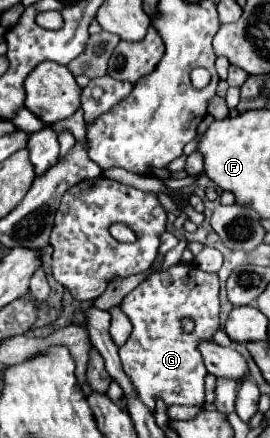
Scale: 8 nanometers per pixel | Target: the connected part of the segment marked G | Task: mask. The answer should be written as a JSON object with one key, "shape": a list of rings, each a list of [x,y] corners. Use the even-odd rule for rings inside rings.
{"shape":[[[177,263],[177,265],[171,265],[171,267],[165,269],[165,271],[159,271],[159,273],[149,275],[141,285],[137,285],[137,287],[123,299],[121,309],[123,309],[123,313],[131,319],[133,331],[131,331],[131,337],[127,339],[127,343],[119,349],[119,357],[121,357],[123,371],[125,371],[125,375],[129,375],[129,379],[131,379],[131,383],[133,383],[133,387],[135,387],[135,391],[137,391],[137,397],[141,399],[141,403],[145,403],[151,413],[155,413],[155,397],[161,397],[167,407],[171,407],[171,405],[203,405],[203,403],[205,403],[205,377],[207,377],[207,369],[205,369],[205,365],[201,363],[201,353],[197,351],[197,343],[201,343],[201,341],[205,341],[205,339],[213,341],[213,335],[219,331],[219,277],[217,277],[215,273],[205,273],[205,271],[201,271],[197,265]],[[181,317],[195,317],[195,331],[193,331],[193,333],[185,335],[185,333],[181,331]]]}

